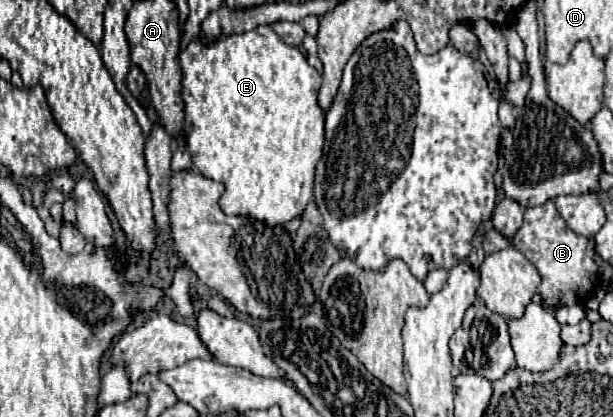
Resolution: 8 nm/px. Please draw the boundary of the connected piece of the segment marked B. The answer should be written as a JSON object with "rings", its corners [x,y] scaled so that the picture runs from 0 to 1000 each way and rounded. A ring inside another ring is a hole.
{"rings":[[[902,480],[856,504],[853,542],[834,571],[834,585],[879,647],[883,681],[876,700],[899,739],[954,729],[974,691],[974,638],[967,628],[967,600],[958,590],[958,571],[938,561],[912,518]]]}

